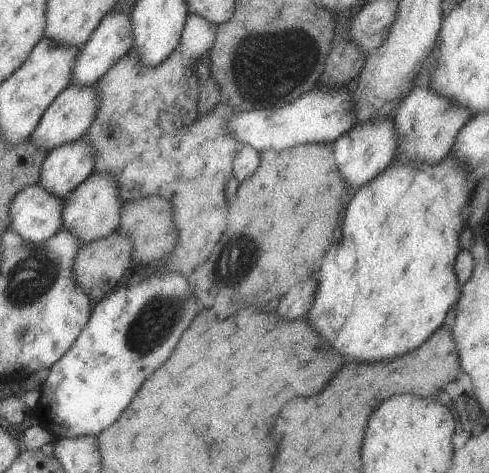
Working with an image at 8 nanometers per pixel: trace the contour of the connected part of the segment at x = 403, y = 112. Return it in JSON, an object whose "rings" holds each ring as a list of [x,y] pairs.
{"rings":[[[419,84],[405,100],[401,100],[398,110],[393,115],[395,130],[399,134],[397,154],[399,162],[425,162],[425,164],[437,164],[443,158],[447,158],[453,149],[459,130],[472,118],[469,108],[463,108],[461,104],[451,102],[449,98],[441,96],[439,92],[431,90],[425,84]]]}

